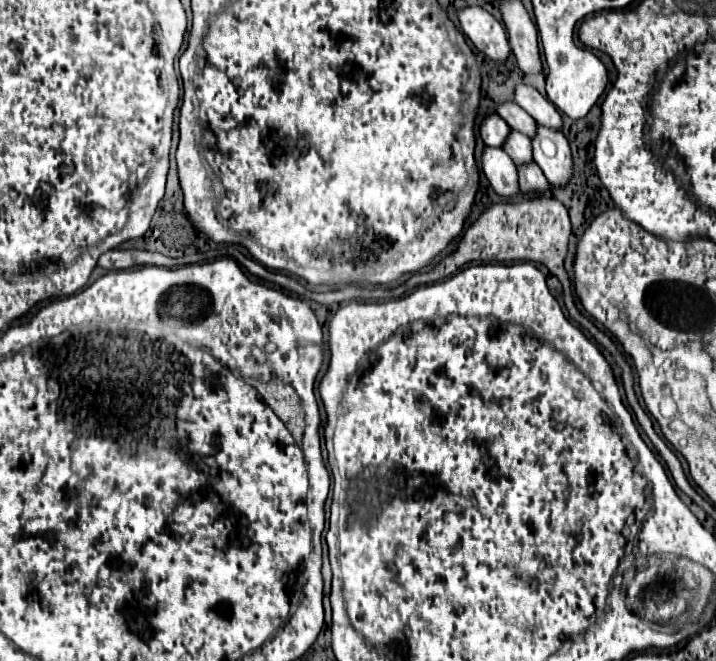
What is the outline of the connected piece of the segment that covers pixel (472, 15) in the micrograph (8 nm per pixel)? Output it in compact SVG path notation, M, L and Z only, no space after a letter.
M466 6L458 10L460 28L472 44L492 60L506 60L510 44L502 24L480 6Z

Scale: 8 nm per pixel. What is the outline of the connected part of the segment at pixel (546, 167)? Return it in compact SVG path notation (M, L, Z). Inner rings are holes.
M536 124L532 152L534 162L542 168L550 186L566 186L572 176L572 154L564 134L560 130Z

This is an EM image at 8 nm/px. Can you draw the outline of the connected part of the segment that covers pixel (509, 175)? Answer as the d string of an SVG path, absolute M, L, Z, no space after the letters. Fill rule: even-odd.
M486 146L480 158L480 166L488 182L500 196L514 196L518 192L516 164L502 148Z

